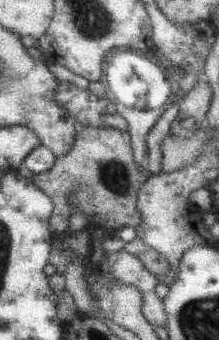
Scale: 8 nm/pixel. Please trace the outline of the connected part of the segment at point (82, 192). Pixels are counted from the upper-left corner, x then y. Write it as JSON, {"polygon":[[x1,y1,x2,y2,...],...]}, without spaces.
{"polygon":[[84,126,75,133,71,150,55,158,53,166,42,174,33,174,30,181,51,198,53,211,48,228,53,235,68,229,69,201,73,201,85,216,103,229,119,230,125,225,135,228,141,223,137,210,137,192,148,179,149,171,140,171,132,158,130,136,123,131,105,126,101,129]]}

